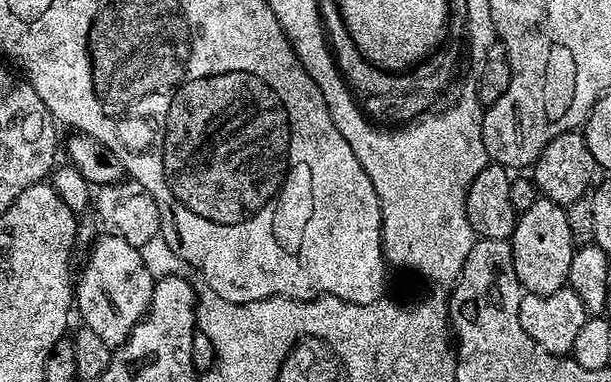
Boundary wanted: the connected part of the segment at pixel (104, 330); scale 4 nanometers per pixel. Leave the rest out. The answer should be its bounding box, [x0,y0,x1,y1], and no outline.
[73,233,157,348]

